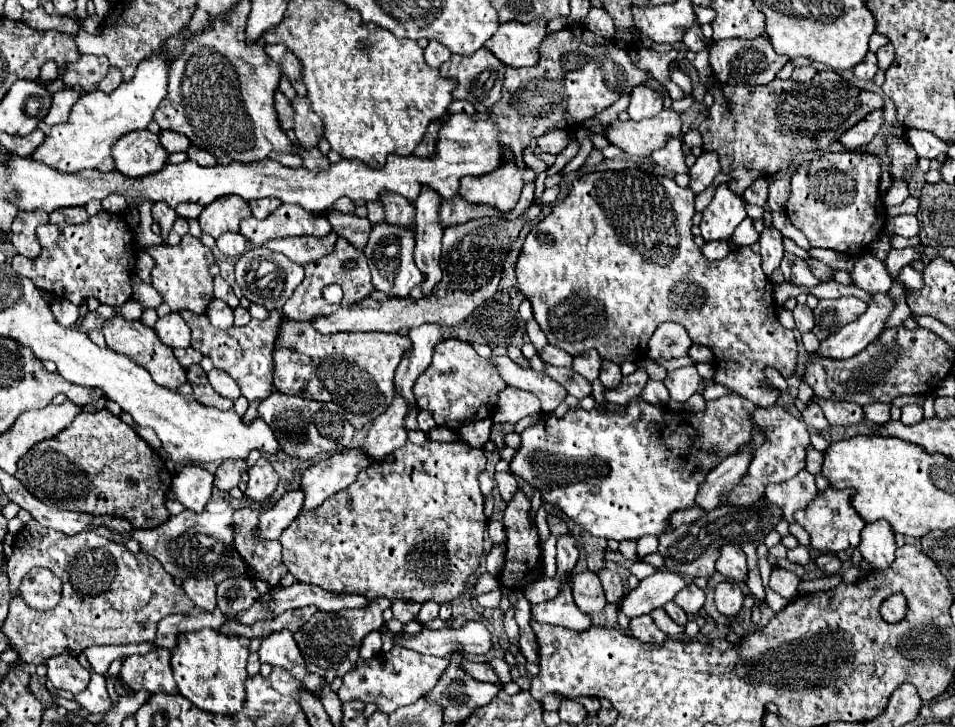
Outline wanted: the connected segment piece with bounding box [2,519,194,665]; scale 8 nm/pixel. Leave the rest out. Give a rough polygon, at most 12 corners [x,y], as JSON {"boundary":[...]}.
{"boundary":[[32,519],[8,557],[62,579],[58,607],[14,595],[20,661],[152,641],[194,603],[156,557]]}

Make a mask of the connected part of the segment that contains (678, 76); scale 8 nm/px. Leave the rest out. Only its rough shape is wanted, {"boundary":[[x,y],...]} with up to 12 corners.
{"boundary":[[679,66],[670,70],[670,79],[685,93],[692,93],[691,81]]}

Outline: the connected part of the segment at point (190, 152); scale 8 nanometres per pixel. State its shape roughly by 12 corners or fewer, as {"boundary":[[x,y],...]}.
{"boundary":[[194,145],[186,149],[190,161],[198,165],[216,165],[216,157]]}

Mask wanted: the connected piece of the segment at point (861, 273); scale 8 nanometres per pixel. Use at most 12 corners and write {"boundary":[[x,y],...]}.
{"boundary":[[870,253],[856,259],[852,285],[874,295],[892,279],[884,261]]}

